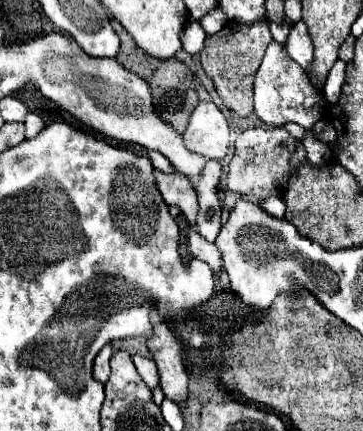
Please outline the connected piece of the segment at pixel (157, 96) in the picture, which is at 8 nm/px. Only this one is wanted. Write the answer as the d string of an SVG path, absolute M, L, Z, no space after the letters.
M112 18L112 26L120 38L120 52L116 56L116 60L130 72L134 72L136 76L144 78L152 90L152 104L154 110L158 110L158 116L170 124L176 132L182 134L182 130L186 128L186 122L194 110L194 106L198 104L198 94L196 94L196 86L194 86L194 76L188 70L188 66L176 58L170 60L154 60L148 54L142 54L142 50L138 50L138 46L134 44L134 40L130 38L130 34L126 34L126 30L122 28L122 24L118 20Z

